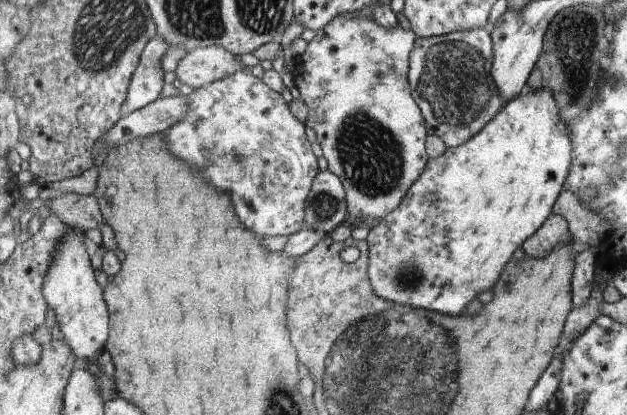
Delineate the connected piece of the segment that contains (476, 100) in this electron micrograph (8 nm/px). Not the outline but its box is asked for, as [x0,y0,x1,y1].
[408,28,504,148]

